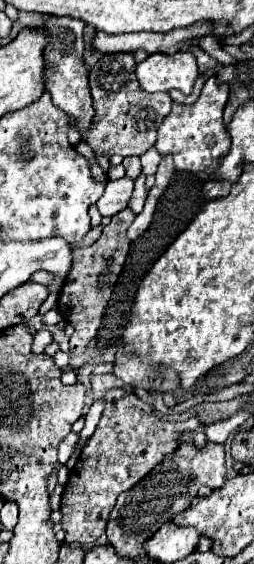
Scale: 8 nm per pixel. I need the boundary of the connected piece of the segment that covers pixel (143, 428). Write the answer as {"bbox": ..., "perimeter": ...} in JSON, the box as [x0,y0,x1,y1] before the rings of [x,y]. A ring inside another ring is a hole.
{"bbox":[62,389,200,545],"perimeter":[[[110,389],[104,395],[104,403],[100,423],[72,467],[68,485],[62,493],[62,529],[66,531],[64,541],[70,545],[96,543],[106,529],[106,519],[114,509],[118,495],[134,487],[164,459],[164,455],[176,451],[184,433],[190,433],[200,425],[196,417],[188,421],[162,421],[146,401],[124,389]]]}

